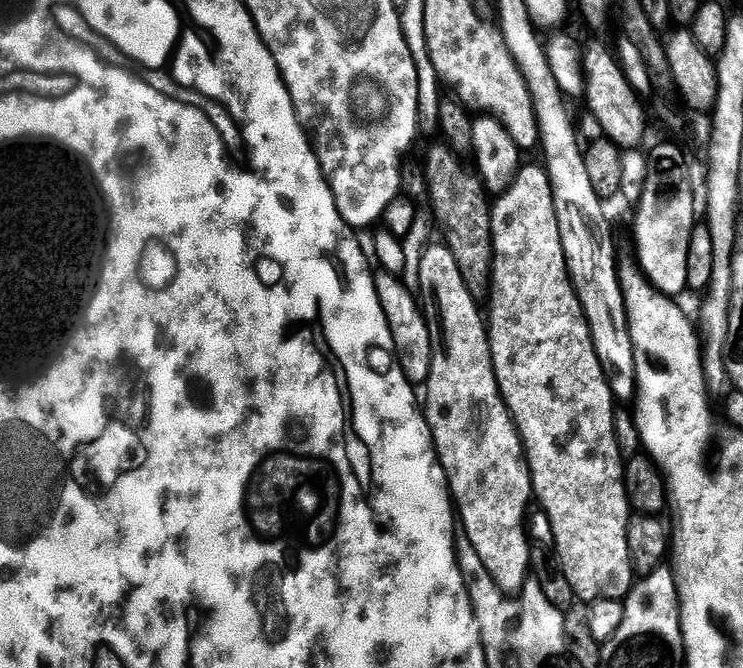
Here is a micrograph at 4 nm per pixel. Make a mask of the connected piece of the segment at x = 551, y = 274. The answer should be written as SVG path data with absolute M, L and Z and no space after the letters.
M521 167L512 180L512 185L499 197L500 201L492 204L492 240L493 240L493 266L490 305L492 313L487 313L486 325L489 342L492 346L493 370L497 376L501 397L509 408L509 414L516 424L522 443L524 454L528 461L528 470L532 474L532 491L535 499L540 500L544 507L544 516L552 527L552 540L556 543L554 556L558 566L570 582L570 590L574 590L577 601L591 602L594 600L624 600L632 590L634 571L632 567L631 552L627 546L627 530L629 520L633 518L631 504L628 503L628 491L624 485L625 457L620 457L620 444L616 441L616 407L617 401L613 397L612 388L607 374L603 372L602 362L595 353L594 342L591 340L590 326L587 324L586 314L582 303L571 282L567 270L566 254L563 253L562 237L559 234L558 217L554 210L554 198L551 195L550 178L545 169Z

